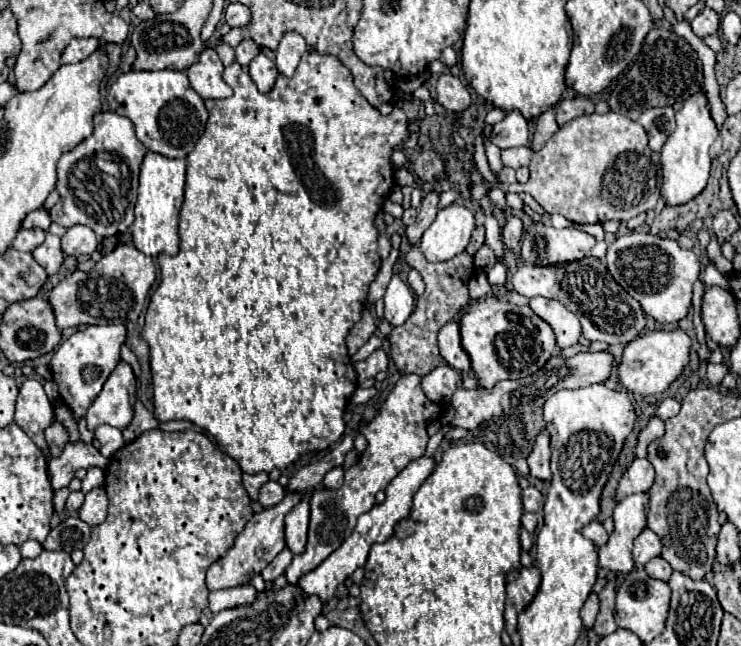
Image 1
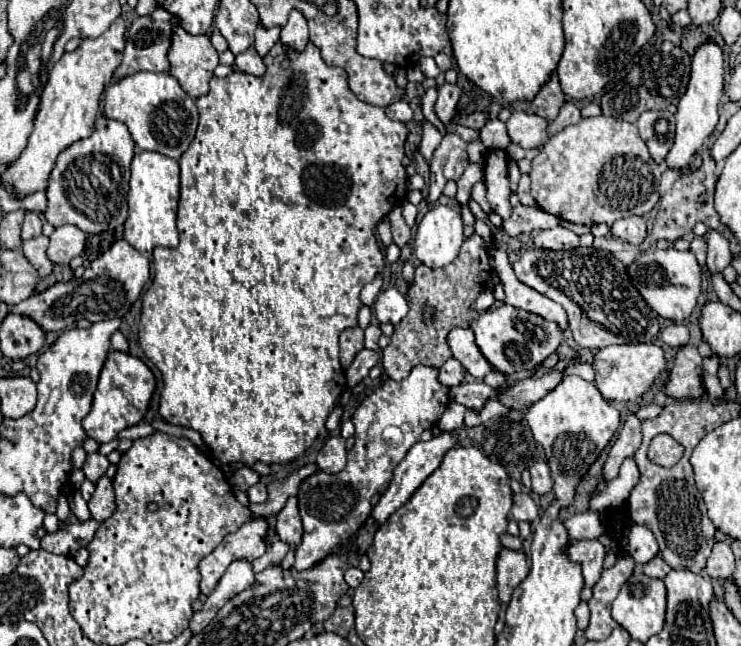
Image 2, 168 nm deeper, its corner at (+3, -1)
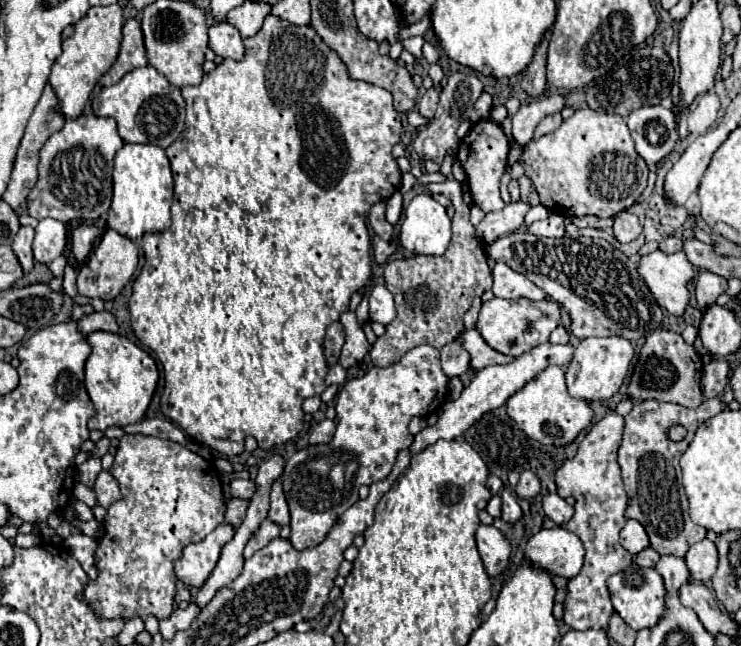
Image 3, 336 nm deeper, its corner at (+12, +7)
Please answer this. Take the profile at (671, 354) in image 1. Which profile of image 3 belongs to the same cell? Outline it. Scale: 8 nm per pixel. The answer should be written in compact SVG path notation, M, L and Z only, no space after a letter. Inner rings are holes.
M588 337L576 349L566 371L568 393L578 399L598 401L610 399L624 383L628 367L634 359L634 345L624 337Z

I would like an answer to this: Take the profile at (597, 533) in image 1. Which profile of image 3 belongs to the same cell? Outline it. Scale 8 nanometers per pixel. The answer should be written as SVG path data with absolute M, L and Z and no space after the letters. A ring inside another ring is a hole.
M546 495L544 497L544 513L548 519L552 519L556 525L564 525L572 519L572 513L574 513L574 507L570 503L566 503L560 495Z

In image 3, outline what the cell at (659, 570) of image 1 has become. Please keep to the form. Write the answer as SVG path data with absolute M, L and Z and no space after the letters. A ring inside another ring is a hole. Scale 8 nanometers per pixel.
M652 547L634 555L634 563L640 565L640 567L654 567L658 563L658 559L660 559L660 555Z

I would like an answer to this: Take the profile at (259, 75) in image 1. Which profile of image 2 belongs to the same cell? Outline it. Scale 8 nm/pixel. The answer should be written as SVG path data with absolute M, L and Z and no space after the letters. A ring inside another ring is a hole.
M249 47L247 51L239 53L235 57L235 65L239 71L243 73L251 73L251 75L261 75L265 73L265 65L263 65L263 59L259 57L259 53L255 51L255 47Z

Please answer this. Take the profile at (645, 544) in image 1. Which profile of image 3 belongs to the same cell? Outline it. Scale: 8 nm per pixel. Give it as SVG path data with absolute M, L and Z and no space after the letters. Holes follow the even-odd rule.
M628 519L628 523L624 525L624 529L622 529L622 533L620 533L620 543L622 543L622 547L624 547L626 551L630 551L632 555L640 553L642 549L646 549L646 547L650 545L644 527L642 527L638 521L634 521L634 519Z

